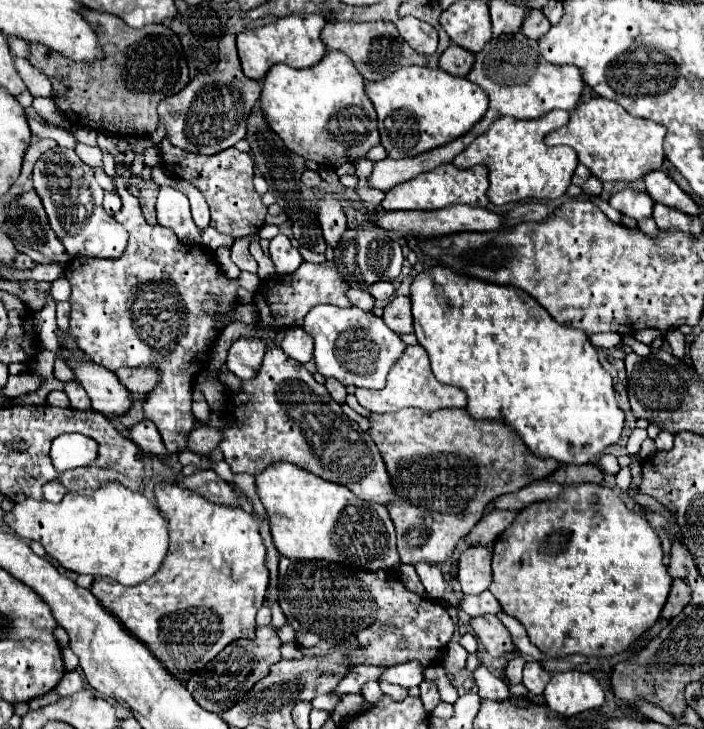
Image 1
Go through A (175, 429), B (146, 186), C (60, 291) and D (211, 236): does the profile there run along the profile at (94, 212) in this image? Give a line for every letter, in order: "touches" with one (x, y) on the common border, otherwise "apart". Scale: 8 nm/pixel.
A: touches (108, 257)
B: apart
C: apart
D: apart

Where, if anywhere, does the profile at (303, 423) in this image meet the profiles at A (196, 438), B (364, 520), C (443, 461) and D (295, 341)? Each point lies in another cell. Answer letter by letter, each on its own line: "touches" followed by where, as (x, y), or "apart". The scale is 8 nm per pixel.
A: touches (220, 437)
B: touches (323, 479)
C: touches (384, 466)
D: touches (288, 355)

